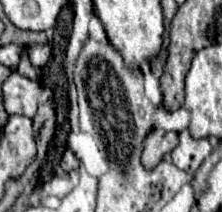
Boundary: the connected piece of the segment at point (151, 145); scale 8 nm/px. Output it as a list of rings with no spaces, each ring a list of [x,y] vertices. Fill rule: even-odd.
[[[154,129],[154,131],[150,131],[150,135],[146,137],[142,163],[144,163],[148,169],[152,169],[152,167],[158,165],[158,161],[164,159],[164,155],[170,153],[176,145],[178,145],[178,135],[176,135],[176,133],[166,133],[164,129]]]

